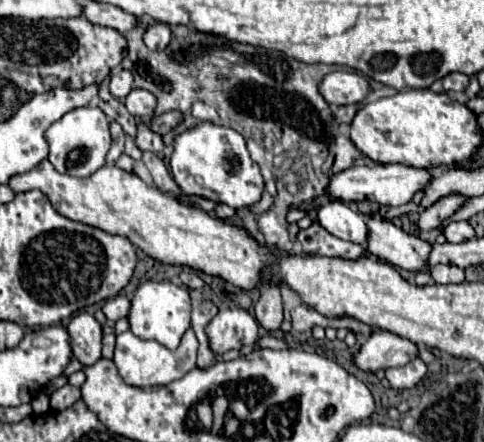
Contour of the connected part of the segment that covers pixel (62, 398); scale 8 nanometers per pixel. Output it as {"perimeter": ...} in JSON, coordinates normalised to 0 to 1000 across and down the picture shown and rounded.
{"perimeter":[[[132,871],[124,880],[116,880],[107,894],[103,894],[103,921],[112,930],[132,930],[140,925],[145,916],[153,916],[161,903],[165,903],[165,880],[161,876],[149,876],[149,871]]]}

